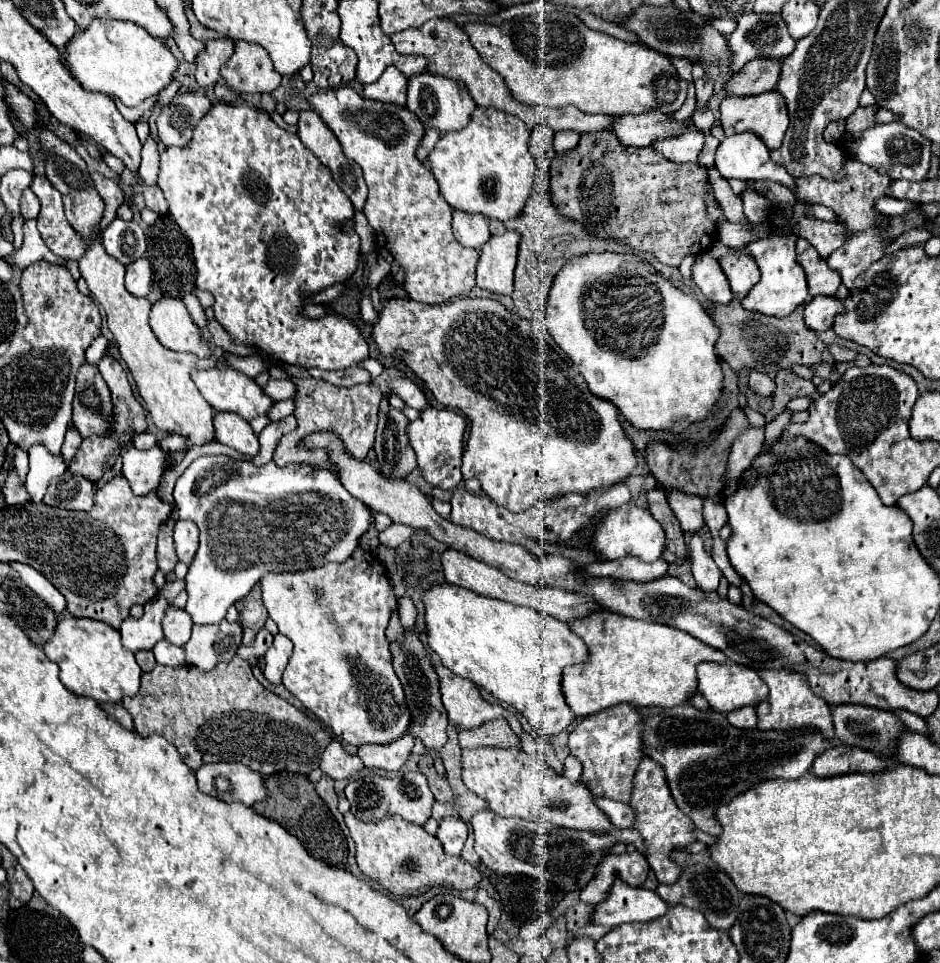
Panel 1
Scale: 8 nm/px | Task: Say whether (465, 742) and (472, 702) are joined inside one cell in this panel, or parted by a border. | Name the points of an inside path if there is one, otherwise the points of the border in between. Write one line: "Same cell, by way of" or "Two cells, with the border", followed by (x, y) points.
Two cells, with the border (459, 728), (478, 728), (480, 725), (485, 724), (486, 721), (503, 718), (503, 720), (510, 724), (512, 731), (520, 738)

